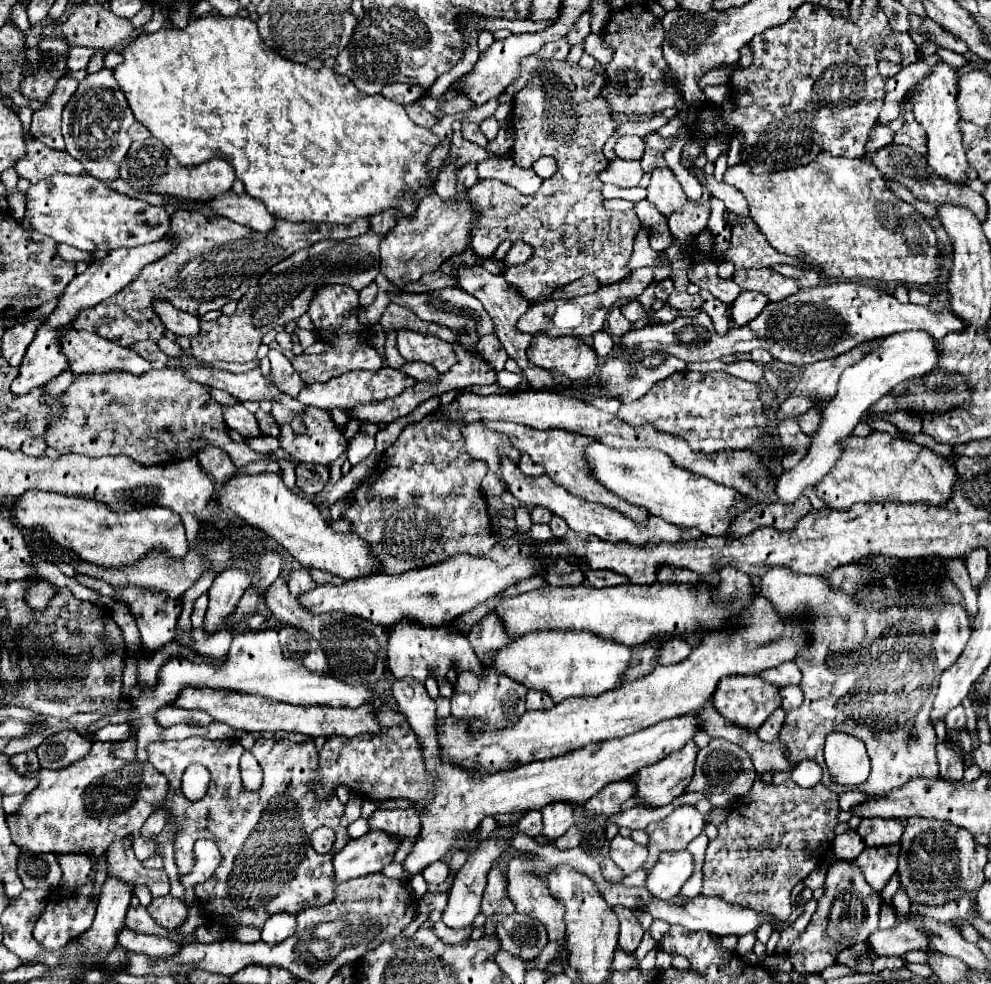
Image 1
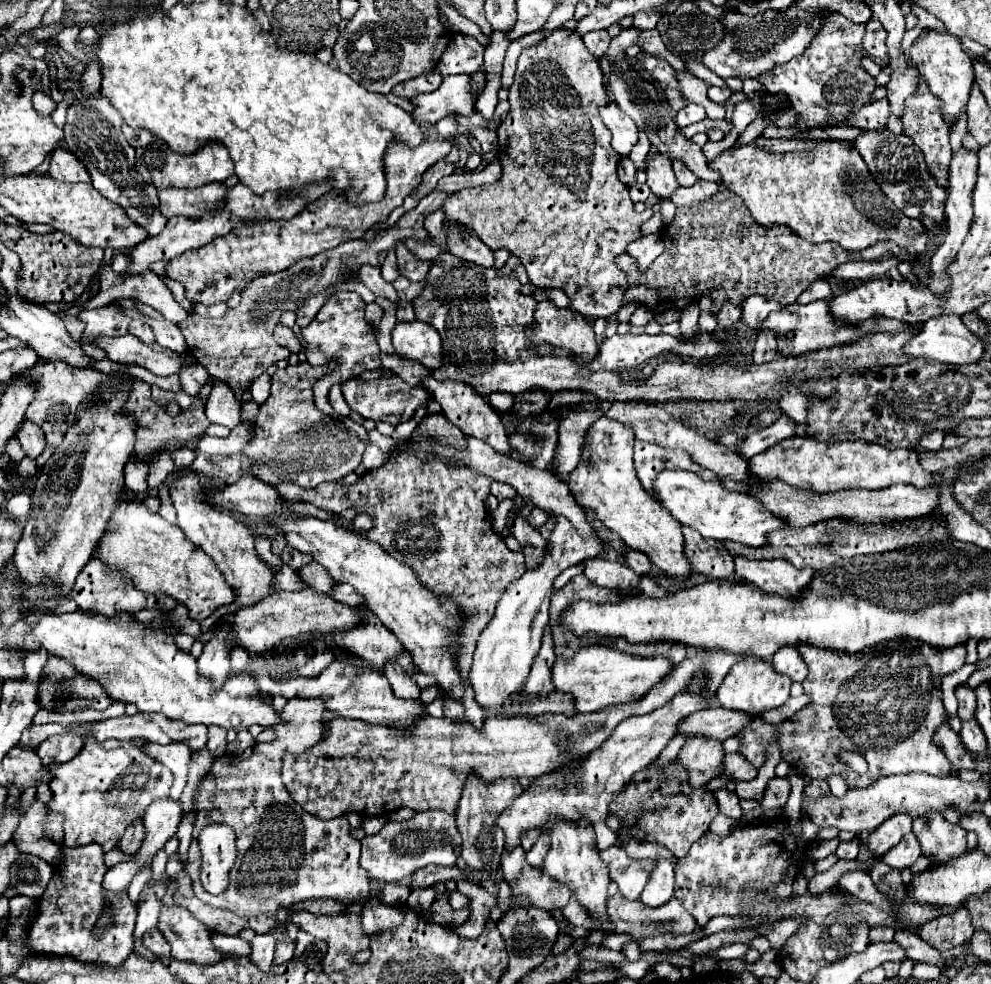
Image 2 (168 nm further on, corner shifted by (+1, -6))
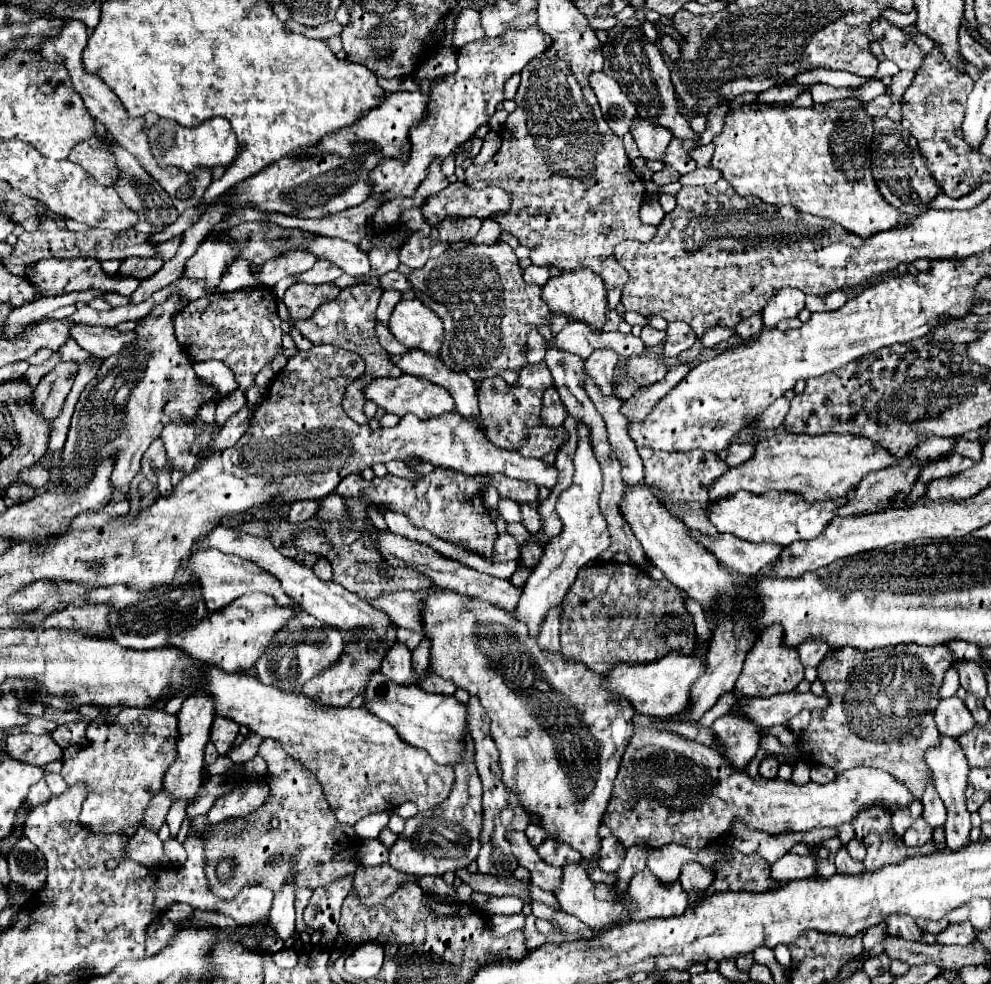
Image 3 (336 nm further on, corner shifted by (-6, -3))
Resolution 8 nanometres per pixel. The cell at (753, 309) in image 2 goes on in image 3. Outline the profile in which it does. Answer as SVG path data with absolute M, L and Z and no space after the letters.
M793 287L781 289L763 309L763 325L775 327L781 319L793 319L805 309L805 293Z

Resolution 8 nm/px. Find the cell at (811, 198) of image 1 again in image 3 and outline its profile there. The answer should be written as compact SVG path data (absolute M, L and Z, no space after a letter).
M743 103L743 105L735 105L733 109L729 109L723 117L723 131L719 135L713 137L713 145L715 145L715 153L713 153L713 159L711 159L711 165L715 169L721 171L723 179L735 189L737 195L745 197L745 195L755 195L759 197L761 201L765 203L771 203L771 205L795 205L799 211L803 213L811 213L811 215L817 215L817 217L829 217L833 219L835 223L843 225L847 231L859 235L859 237L871 237L879 231L885 231L889 227L897 227L899 225L899 211L895 207L891 207L879 193L875 181L873 181L873 175L871 175L871 159L869 159L869 143L871 143L871 137L873 137L873 119L869 117L869 113L865 109L835 109L831 103L825 103L825 105L819 105L819 103L813 103L811 107L795 107L791 103Z

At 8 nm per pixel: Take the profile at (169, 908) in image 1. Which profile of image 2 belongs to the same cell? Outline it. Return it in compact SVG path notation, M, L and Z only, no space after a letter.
M184 916L180 924L160 922L166 942L172 948L172 956L178 960L192 960L202 964L214 964L222 960L222 954L214 950L210 942L210 930L196 918Z

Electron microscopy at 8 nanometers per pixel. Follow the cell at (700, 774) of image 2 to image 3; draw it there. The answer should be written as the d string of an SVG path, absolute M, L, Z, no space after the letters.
M729 713L713 723L713 731L727 749L725 757L735 767L747 767L755 757L763 735L763 727L753 727L753 723L745 723L745 719L733 719Z

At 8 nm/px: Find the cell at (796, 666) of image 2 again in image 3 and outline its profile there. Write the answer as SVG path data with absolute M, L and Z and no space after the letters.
M801 643L799 657L805 667L809 667L809 665L817 667L829 651L831 651L831 647L825 647L825 643Z

